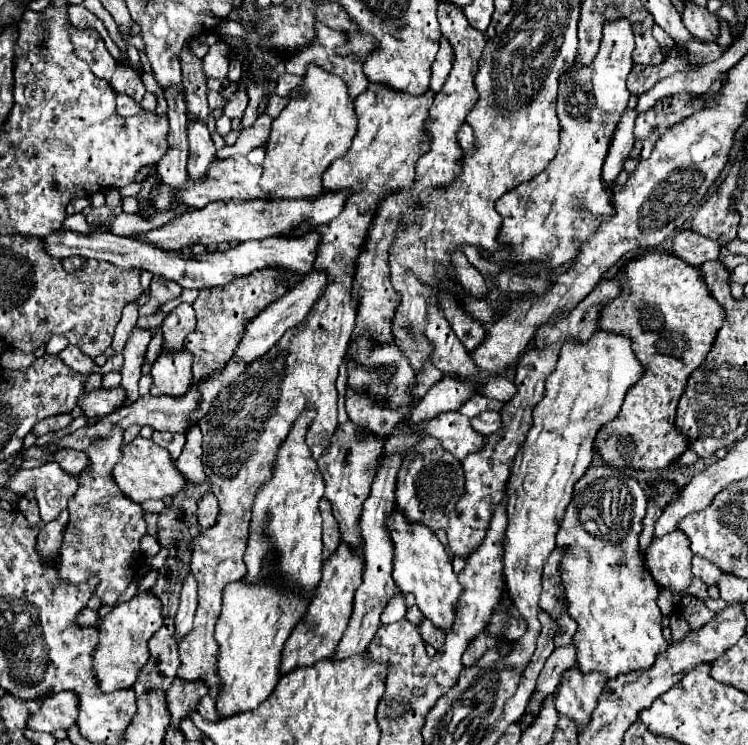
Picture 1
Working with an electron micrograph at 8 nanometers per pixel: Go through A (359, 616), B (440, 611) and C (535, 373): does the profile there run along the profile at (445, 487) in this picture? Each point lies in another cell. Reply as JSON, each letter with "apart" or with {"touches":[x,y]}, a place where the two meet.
{"A":{"touches":[395,485]},"B":{"touches":[414,522]},"C":{"touches":[461,497]}}

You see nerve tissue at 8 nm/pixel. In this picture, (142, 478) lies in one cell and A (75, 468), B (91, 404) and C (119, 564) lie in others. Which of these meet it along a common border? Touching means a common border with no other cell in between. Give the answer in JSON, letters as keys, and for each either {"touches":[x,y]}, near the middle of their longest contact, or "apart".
{"A":"apart","B":"apart","C":{"touches":[116,481]}}

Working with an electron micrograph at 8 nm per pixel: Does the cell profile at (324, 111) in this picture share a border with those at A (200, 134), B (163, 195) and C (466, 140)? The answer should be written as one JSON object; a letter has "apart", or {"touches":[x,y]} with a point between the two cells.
{"A":"apart","B":{"touches":[260,180]},"C":"apart"}

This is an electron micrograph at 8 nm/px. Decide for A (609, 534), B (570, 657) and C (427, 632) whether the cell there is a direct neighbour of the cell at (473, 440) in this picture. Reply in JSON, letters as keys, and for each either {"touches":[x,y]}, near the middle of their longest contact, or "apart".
{"A":"apart","B":"apart","C":"apart"}

